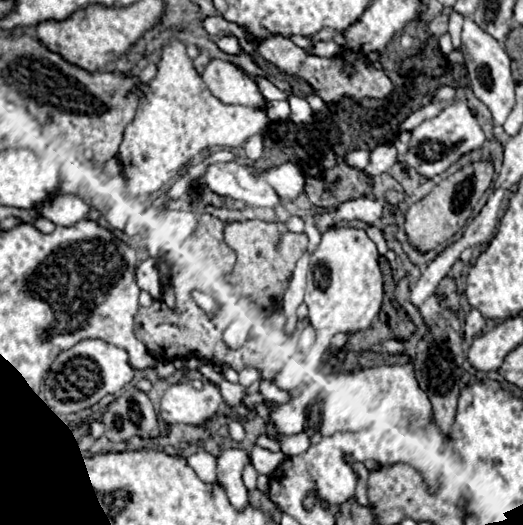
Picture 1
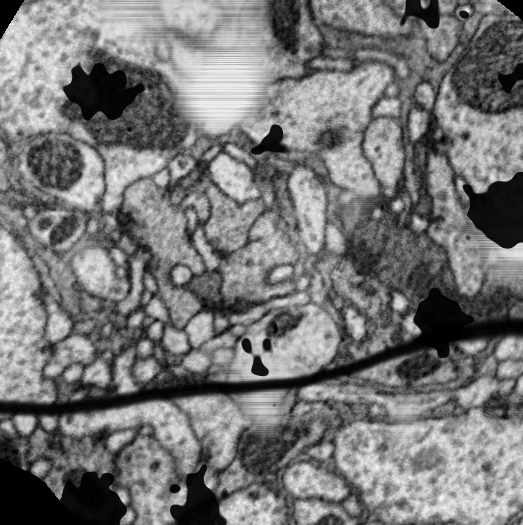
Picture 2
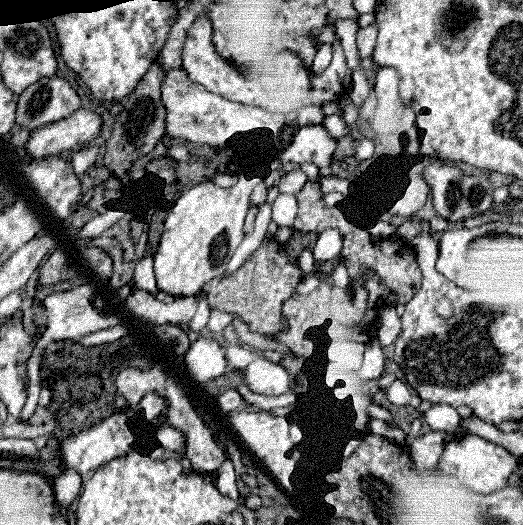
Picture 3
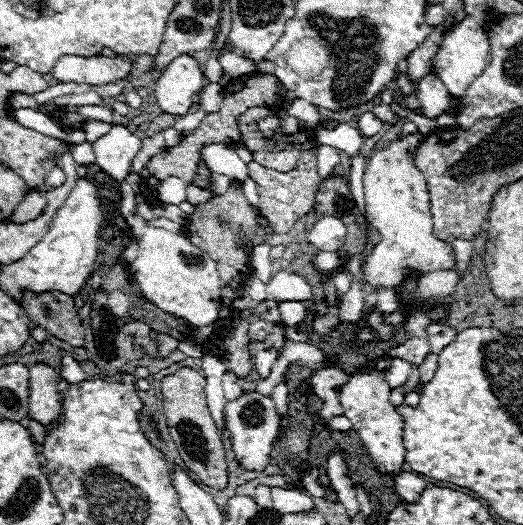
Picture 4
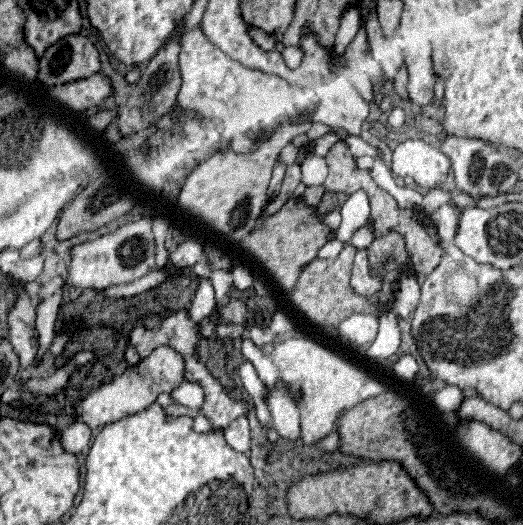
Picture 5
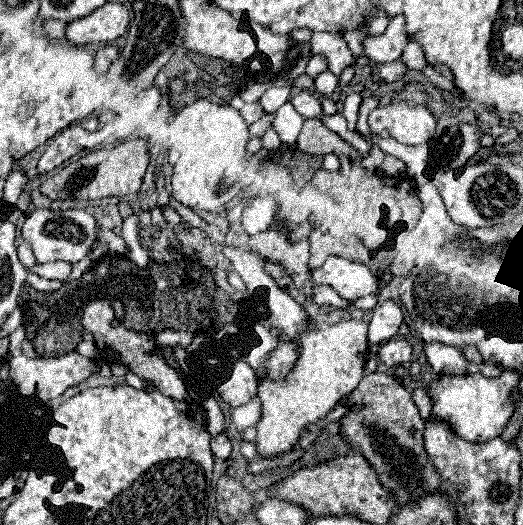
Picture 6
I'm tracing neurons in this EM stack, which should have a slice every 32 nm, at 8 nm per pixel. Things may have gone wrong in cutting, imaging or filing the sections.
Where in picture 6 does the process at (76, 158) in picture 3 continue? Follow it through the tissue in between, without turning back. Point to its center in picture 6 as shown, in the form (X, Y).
(107, 56)

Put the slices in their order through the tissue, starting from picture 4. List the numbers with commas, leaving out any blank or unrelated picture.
4, 5, 3, 1, 2, 6

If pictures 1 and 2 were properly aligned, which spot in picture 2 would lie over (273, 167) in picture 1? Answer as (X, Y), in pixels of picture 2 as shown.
(339, 226)

